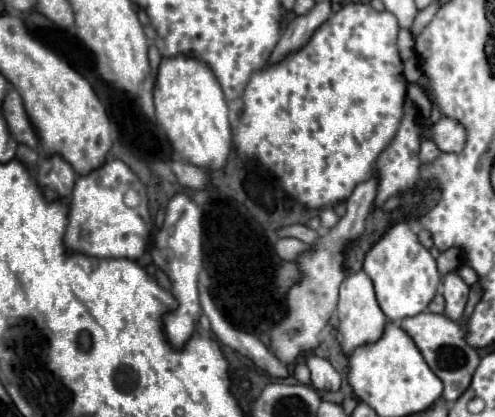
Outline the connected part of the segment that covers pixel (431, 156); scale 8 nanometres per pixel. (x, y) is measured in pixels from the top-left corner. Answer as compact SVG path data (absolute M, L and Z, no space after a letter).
M430 138L424 140L424 142L422 142L422 148L420 148L420 160L422 160L424 164L432 164L438 156L440 156L440 150L436 148L436 144L434 144Z

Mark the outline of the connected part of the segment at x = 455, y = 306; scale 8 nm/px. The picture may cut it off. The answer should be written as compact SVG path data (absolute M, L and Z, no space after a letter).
M448 272L444 274L442 280L442 288L440 288L442 296L446 298L446 310L444 314L452 320L460 320L466 308L466 300L468 300L468 284L460 278L458 272Z

